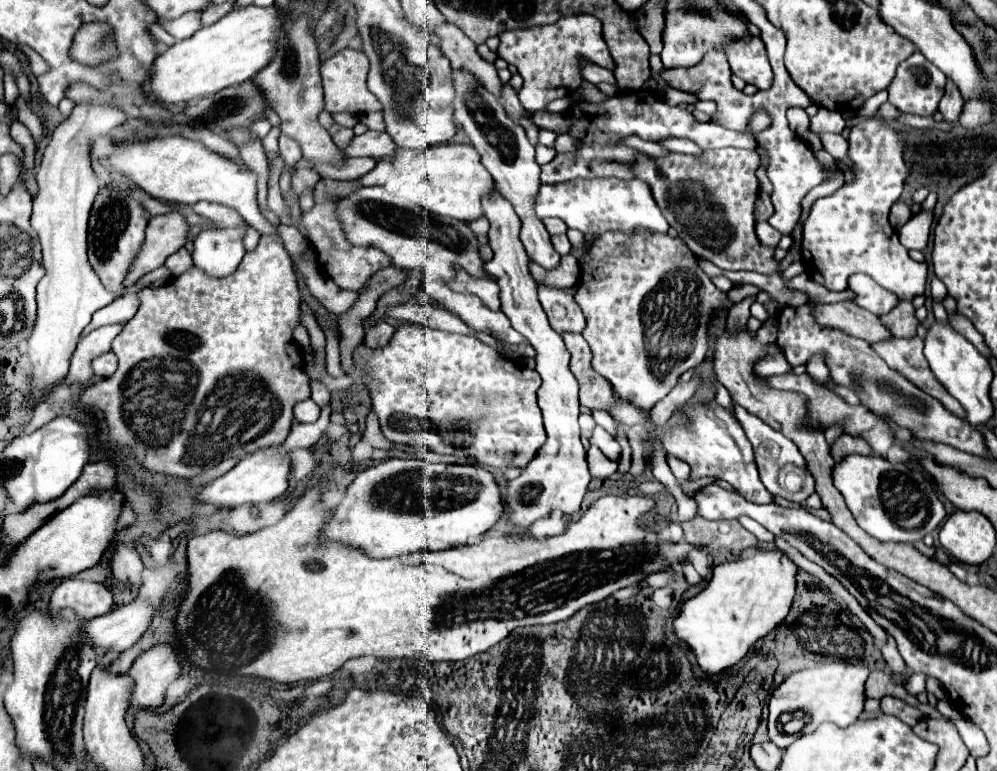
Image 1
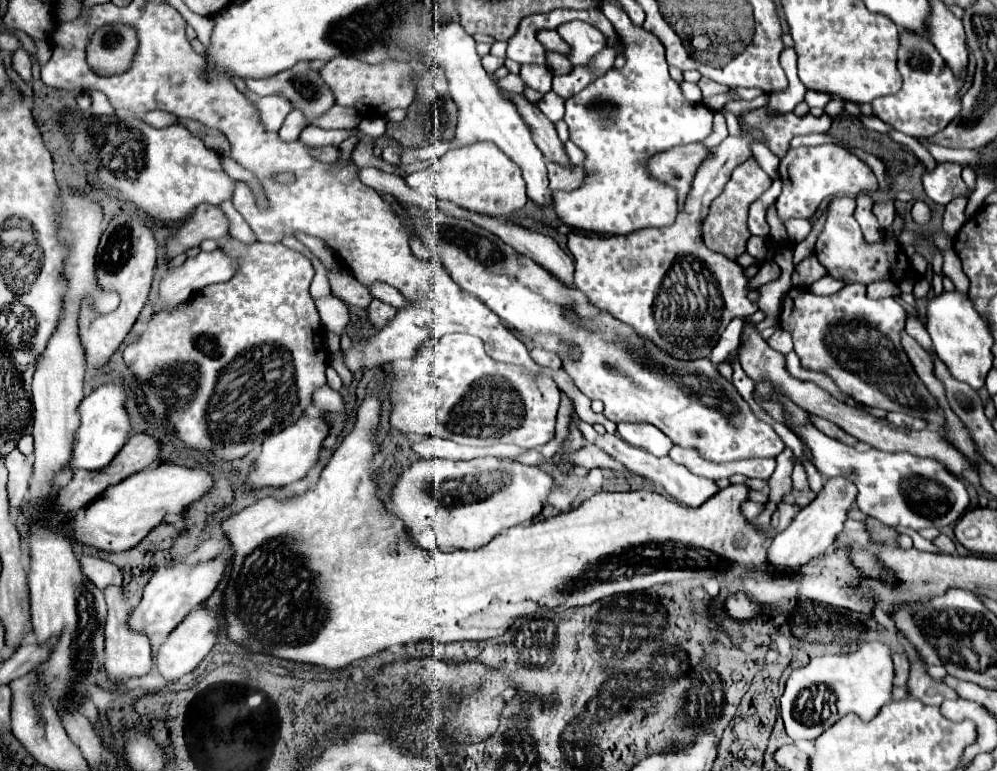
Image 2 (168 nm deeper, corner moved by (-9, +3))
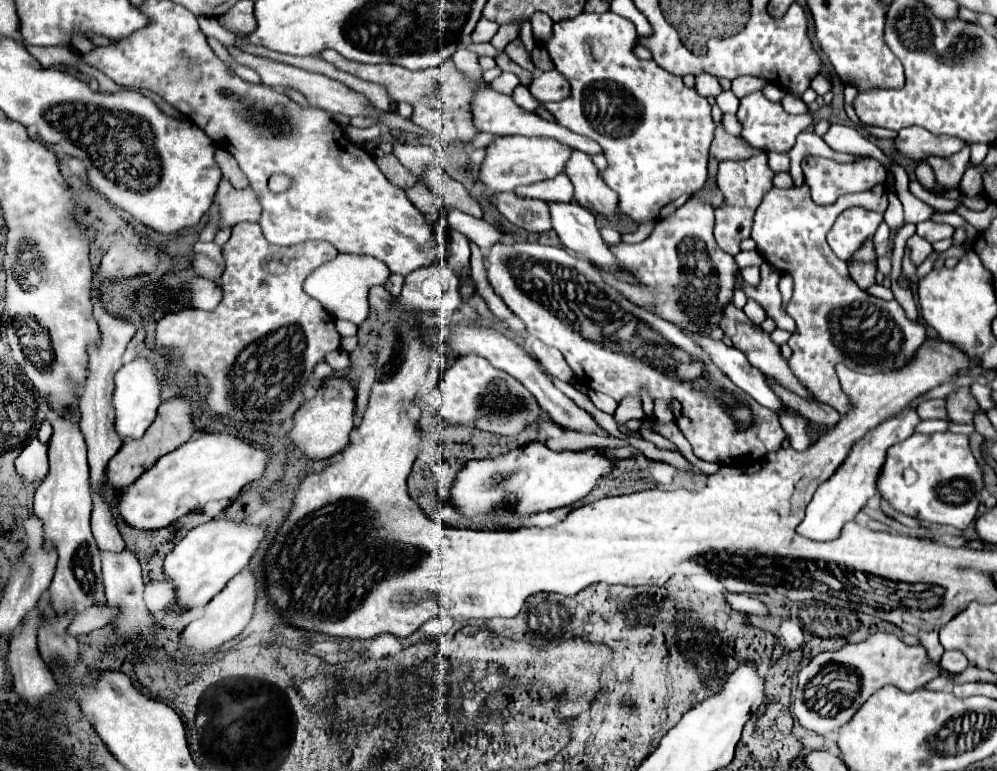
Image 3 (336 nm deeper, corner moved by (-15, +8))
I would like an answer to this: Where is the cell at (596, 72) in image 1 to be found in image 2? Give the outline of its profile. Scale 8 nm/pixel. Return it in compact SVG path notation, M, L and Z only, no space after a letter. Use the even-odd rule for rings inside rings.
M543 29L537 33L537 39L541 41L541 45L547 49L547 51L557 51L561 55L567 55L569 53L569 45L559 37L557 31L549 31L549 29Z

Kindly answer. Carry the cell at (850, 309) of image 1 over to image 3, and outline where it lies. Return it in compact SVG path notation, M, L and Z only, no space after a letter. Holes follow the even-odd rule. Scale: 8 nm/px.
M969 386L957 388L953 394L945 396L945 408L947 408L947 418L951 424L969 424L973 426L975 416L981 412L975 396L971 394Z

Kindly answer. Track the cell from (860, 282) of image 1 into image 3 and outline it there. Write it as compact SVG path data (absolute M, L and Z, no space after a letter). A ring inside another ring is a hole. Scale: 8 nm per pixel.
M807 186L803 188L793 188L793 190L779 190L771 188L761 206L755 212L755 224L753 224L753 234L751 238L757 242L759 254L771 262L777 270L787 270L793 276L793 296L787 306L787 314L795 320L797 332L789 338L789 346L793 348L793 354L789 358L793 374L825 404L833 406L839 414L847 414L851 410L851 400L839 386L839 378L835 374L835 364L843 362L847 368L861 372L861 368L869 368L873 372L895 372L907 366L911 358L915 358L915 352L923 346L927 334L925 326L913 324L907 316L905 310L897 300L881 300L865 290L861 290L849 276L847 264L839 260L831 250L825 240L827 232L831 230L835 218L851 206L863 206L873 212L885 212L887 210L887 188L885 186L875 186L871 190L859 192L859 194L847 194L841 196L833 206L817 206L811 202L807 194Z

